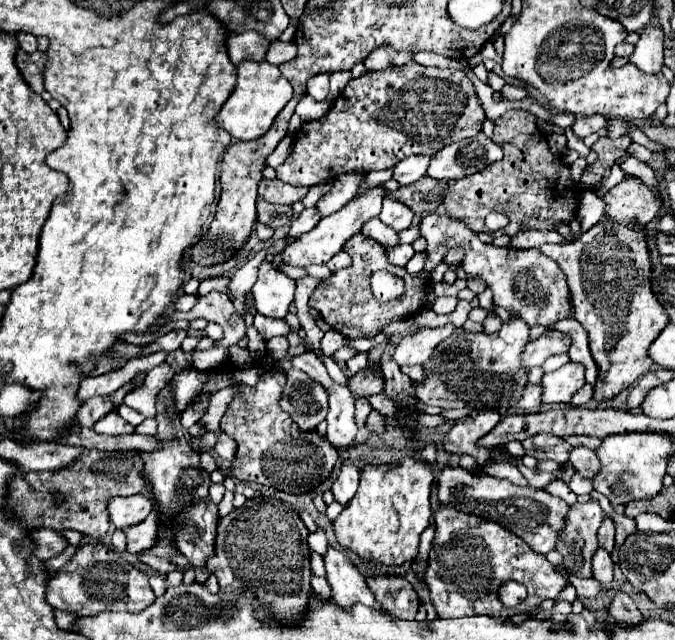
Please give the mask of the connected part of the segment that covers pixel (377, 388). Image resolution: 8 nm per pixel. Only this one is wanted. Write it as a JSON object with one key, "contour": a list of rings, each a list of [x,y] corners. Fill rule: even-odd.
{"contour":[[[380,361],[374,363],[374,367],[356,373],[354,377],[348,379],[348,387],[352,387],[352,395],[354,399],[368,399],[370,395],[378,395],[382,391],[382,377],[378,379],[378,375],[372,375],[372,371],[380,365]]]}

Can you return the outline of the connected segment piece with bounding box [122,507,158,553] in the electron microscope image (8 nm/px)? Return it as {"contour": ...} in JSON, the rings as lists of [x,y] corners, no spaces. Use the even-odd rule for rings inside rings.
{"contour":[[[156,507],[152,509],[150,515],[138,523],[136,527],[124,527],[122,529],[128,541],[128,551],[130,553],[140,553],[150,549],[156,543],[156,531],[158,531],[158,511]]]}

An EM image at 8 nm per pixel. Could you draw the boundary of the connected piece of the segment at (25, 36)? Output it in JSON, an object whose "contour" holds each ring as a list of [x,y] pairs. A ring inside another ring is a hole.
{"contour":[[[16,33],[16,41],[20,43],[20,47],[26,51],[26,53],[34,53],[36,51],[36,37],[32,37],[30,33]]]}

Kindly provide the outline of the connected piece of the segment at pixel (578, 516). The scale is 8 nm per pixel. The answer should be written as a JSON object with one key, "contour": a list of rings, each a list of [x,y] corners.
{"contour":[[[598,501],[570,505],[564,531],[560,531],[560,543],[556,551],[564,555],[568,571],[576,577],[592,577],[592,553],[598,549],[598,527],[604,519],[604,511]]]}

